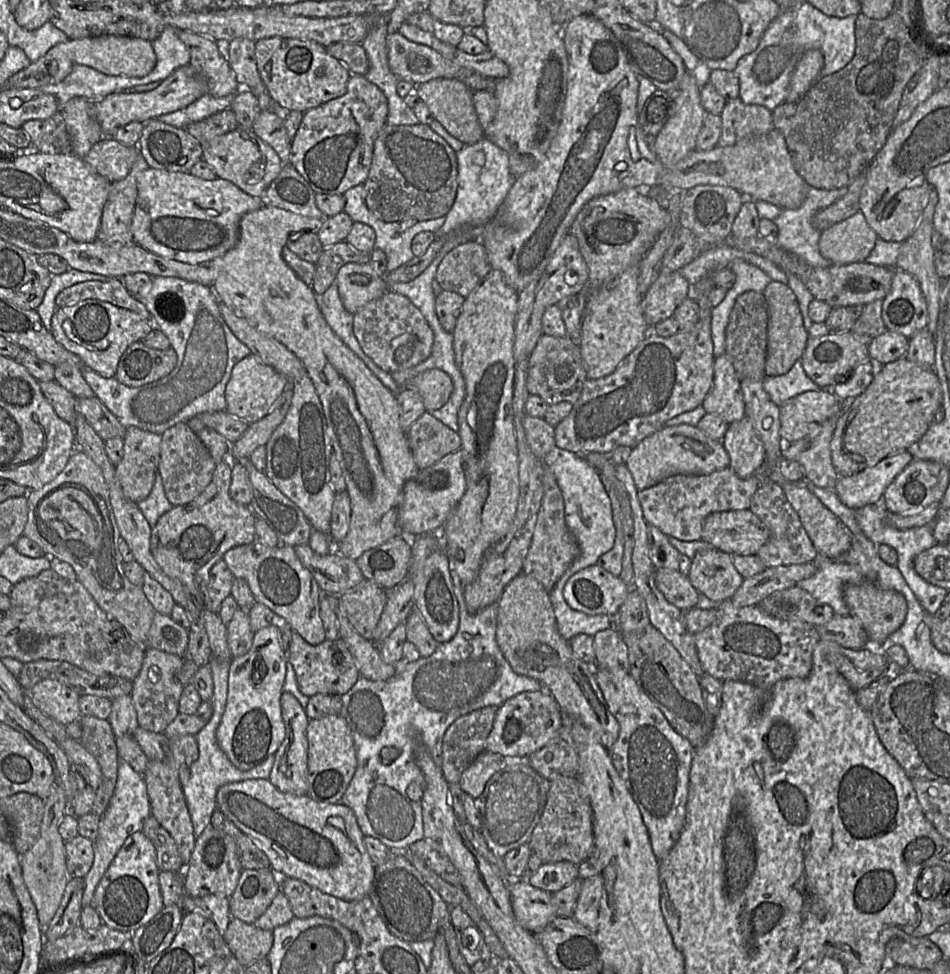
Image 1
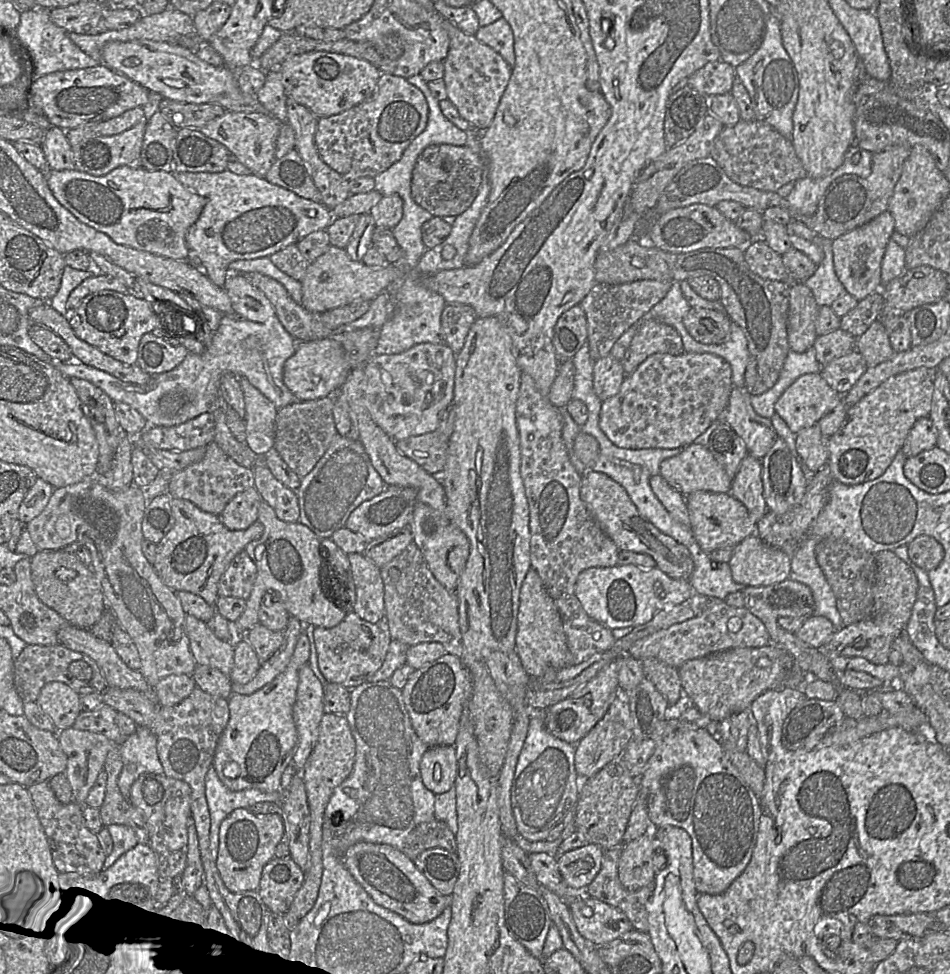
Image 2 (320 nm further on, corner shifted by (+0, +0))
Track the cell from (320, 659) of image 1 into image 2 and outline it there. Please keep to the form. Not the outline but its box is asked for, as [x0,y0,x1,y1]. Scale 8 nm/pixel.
[311,612,392,689]

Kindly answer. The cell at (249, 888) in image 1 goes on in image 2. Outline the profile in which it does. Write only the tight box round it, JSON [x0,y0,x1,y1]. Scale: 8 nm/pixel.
[258,857,305,915]

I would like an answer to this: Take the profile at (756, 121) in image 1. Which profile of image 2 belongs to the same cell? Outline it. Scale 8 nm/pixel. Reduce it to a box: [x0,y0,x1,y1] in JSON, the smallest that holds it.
[710,120,807,192]

